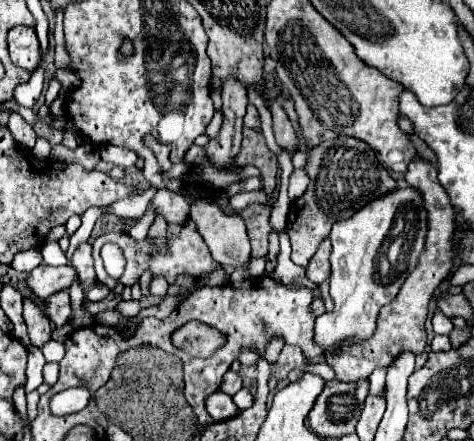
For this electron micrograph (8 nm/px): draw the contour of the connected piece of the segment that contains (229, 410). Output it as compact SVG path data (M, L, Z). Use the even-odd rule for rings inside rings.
M215 392L207 398L207 412L211 414L211 418L215 422L223 422L223 420L229 420L237 414L237 406L233 404L231 396L227 396L225 392Z

